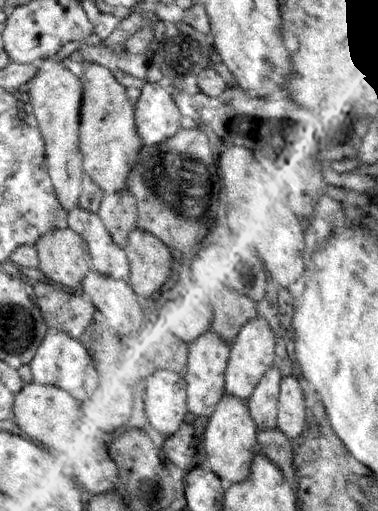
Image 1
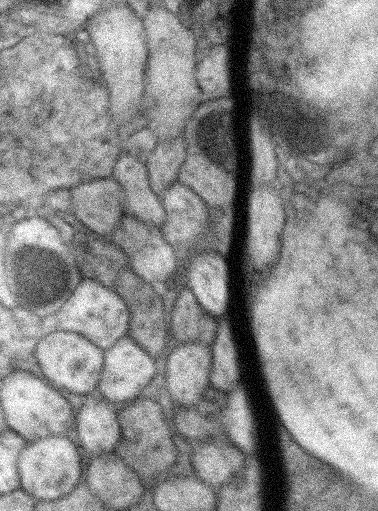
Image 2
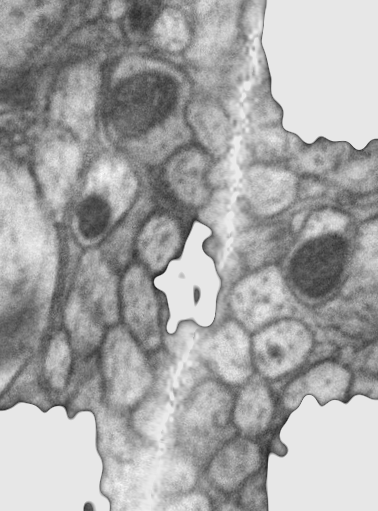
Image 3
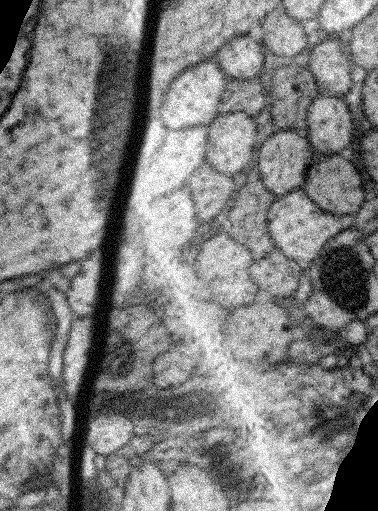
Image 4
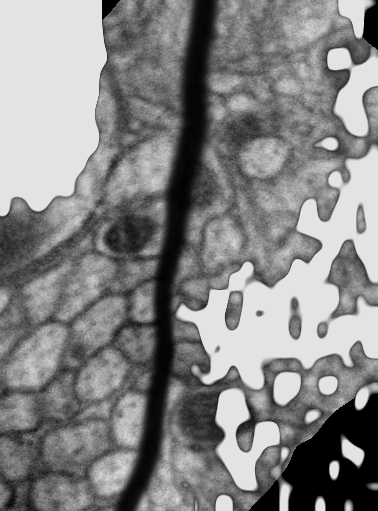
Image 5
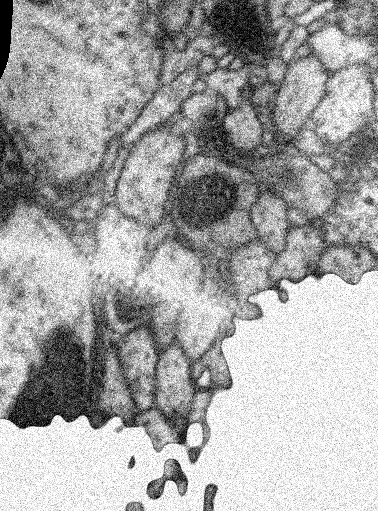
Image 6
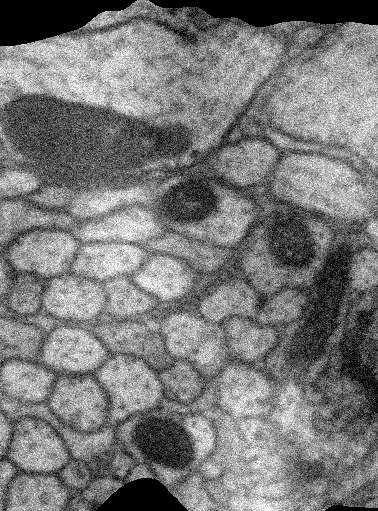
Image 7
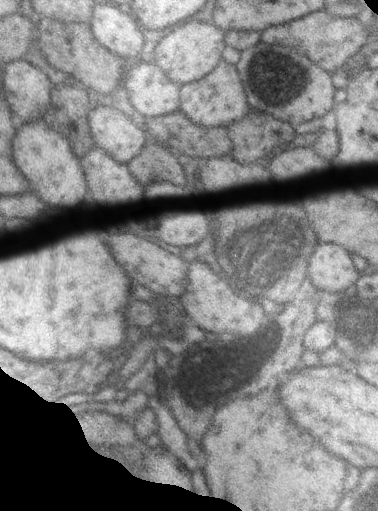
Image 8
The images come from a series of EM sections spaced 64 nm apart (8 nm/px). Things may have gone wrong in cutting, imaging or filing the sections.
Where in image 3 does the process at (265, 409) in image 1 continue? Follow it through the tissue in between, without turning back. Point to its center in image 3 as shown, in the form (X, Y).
(86, 334)

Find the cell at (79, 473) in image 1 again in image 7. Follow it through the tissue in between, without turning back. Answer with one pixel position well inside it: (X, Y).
(29, 380)

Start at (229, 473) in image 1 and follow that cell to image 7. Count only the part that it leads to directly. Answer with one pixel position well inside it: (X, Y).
(48, 253)

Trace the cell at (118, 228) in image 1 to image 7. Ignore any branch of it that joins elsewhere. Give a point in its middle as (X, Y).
(288, 303)

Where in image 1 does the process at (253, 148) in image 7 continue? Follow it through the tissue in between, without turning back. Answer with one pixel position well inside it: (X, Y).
(279, 236)

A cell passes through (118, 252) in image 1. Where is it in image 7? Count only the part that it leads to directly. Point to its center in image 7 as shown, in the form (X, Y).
(248, 342)

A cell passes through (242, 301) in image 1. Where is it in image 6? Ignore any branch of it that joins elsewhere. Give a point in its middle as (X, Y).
(162, 321)

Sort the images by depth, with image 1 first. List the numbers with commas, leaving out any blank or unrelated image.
1, 8, 2, 3, 5, 6, 4, 7

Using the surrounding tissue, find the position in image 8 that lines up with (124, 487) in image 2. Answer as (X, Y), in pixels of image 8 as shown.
(55, 4)

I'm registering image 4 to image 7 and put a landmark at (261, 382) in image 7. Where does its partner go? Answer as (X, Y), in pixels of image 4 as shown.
(240, 350)

